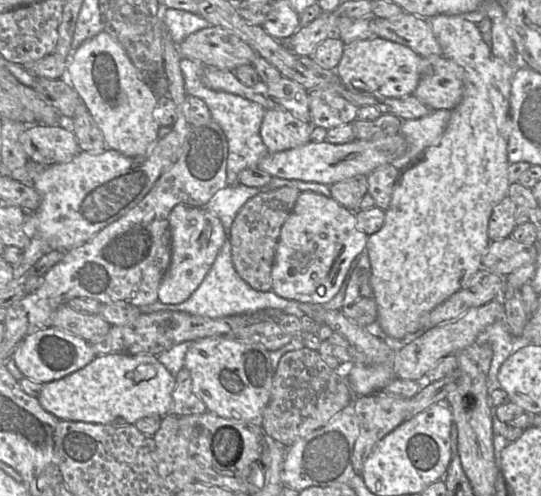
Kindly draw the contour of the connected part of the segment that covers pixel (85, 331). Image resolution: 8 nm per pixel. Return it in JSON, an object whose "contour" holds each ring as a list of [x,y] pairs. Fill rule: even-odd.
{"contour":[[[67,305],[60,306],[53,313],[51,324],[89,343],[103,339],[111,328],[111,325],[98,314],[83,314]]]}

